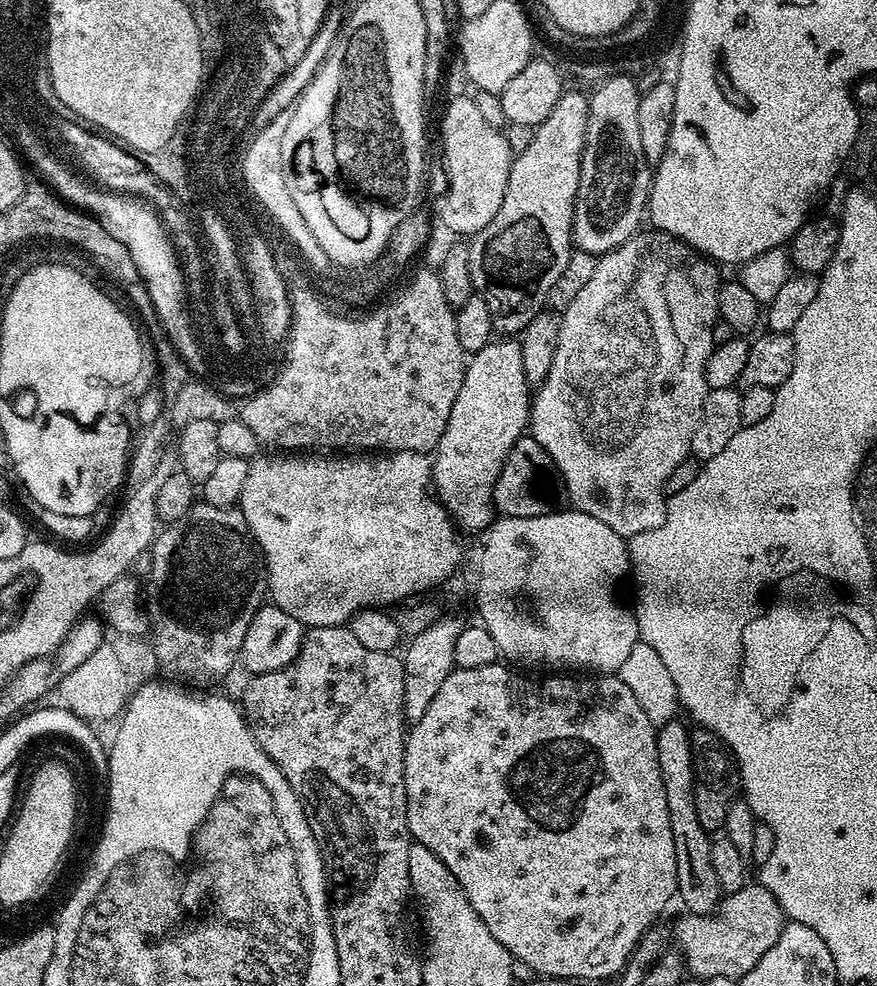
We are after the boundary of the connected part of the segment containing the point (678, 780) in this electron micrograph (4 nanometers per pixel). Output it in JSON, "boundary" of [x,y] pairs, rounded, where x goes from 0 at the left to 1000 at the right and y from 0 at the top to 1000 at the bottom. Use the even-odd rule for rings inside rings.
{"boundary":[[[767,728],[749,739],[748,756],[750,757],[750,777],[755,784],[755,795],[759,802],[759,817],[764,827],[764,842],[769,849],[771,872],[771,900],[772,910],[780,917],[780,923],[788,927],[813,926],[823,911],[819,888],[810,873],[811,849],[796,832],[795,818],[791,817],[794,808],[794,785],[791,783],[791,760],[789,757],[788,741],[783,739],[774,729]]]}

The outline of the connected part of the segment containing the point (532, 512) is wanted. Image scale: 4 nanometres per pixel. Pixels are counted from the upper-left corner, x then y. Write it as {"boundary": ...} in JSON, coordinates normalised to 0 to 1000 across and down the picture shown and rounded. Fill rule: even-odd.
{"boundary":[[[605,440],[594,442],[575,466],[570,484],[564,493],[561,510],[570,523],[586,525],[609,525],[610,523],[628,523],[640,518],[648,507],[648,497],[643,494],[643,486],[632,473],[627,460]]]}

